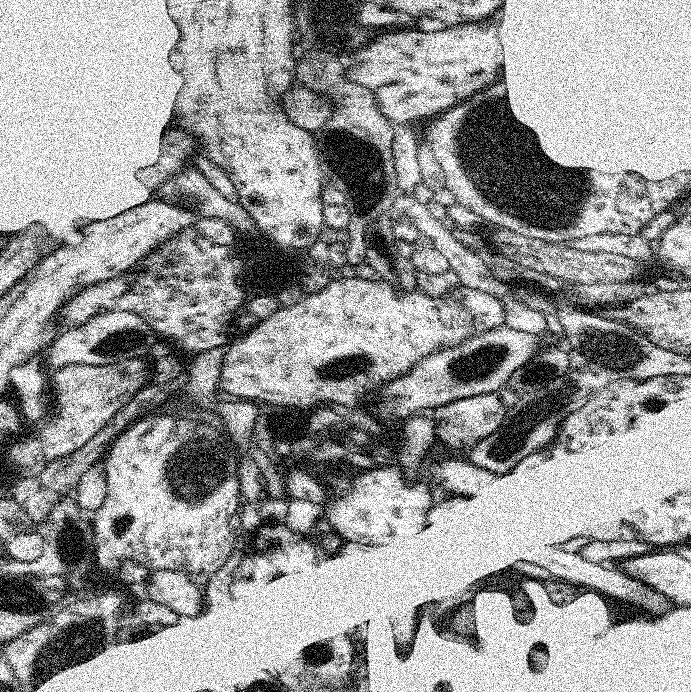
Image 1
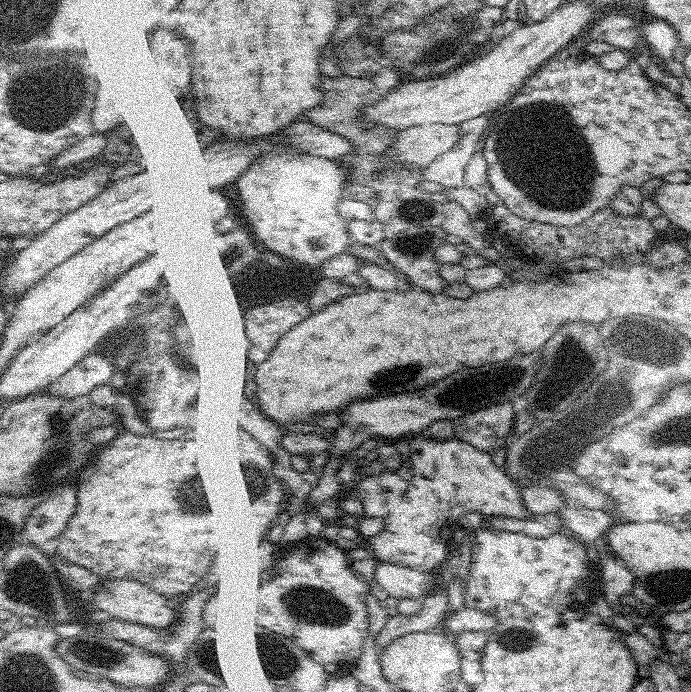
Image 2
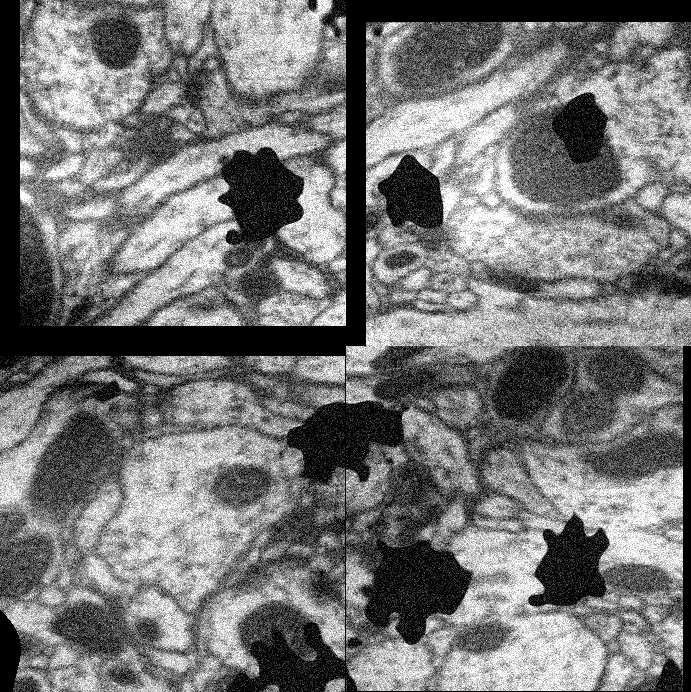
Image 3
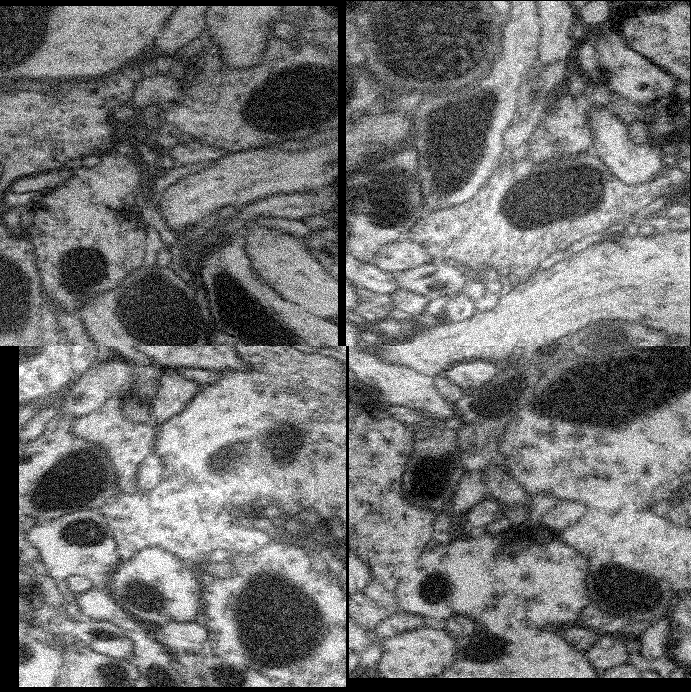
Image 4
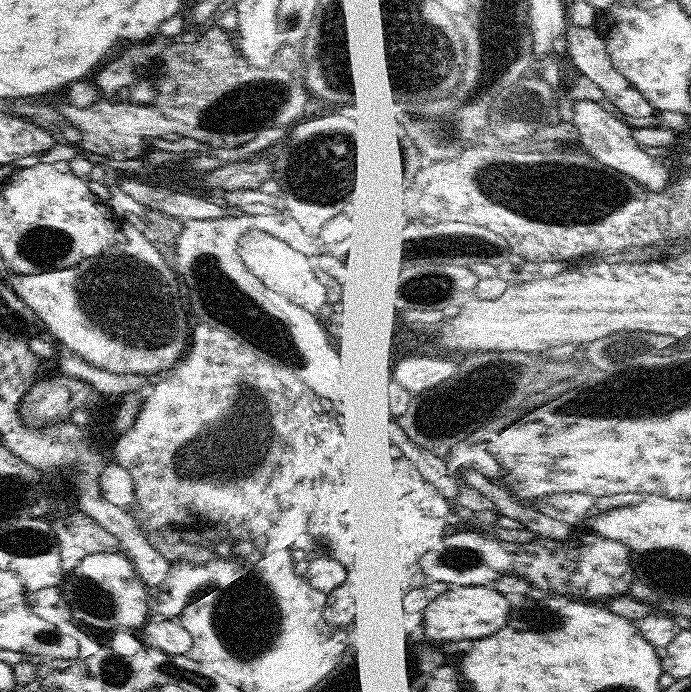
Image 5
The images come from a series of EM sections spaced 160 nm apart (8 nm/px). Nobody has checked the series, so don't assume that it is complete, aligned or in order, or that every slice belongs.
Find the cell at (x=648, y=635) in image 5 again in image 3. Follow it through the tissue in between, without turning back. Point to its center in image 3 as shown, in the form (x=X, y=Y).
(x=633, y=645)

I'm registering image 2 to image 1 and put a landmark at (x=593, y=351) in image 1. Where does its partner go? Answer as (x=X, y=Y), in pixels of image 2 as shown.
(x=636, y=356)

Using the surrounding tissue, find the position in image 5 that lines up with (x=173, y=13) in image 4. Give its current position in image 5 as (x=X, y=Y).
(x=123, y=19)

